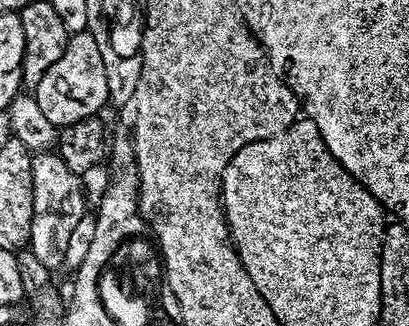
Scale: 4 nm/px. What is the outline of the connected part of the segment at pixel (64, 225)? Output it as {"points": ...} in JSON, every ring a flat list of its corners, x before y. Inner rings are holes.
{"points":[[40,151,31,157,31,173,33,174,33,226,31,227,31,243,29,250,33,254,43,256,43,240,52,244,56,250,62,249,67,242,70,231,77,226,85,209,87,200,83,197,81,176,69,170,69,166,62,161,58,151],[43,228,47,233,43,236]]}

